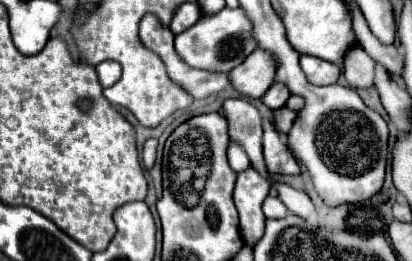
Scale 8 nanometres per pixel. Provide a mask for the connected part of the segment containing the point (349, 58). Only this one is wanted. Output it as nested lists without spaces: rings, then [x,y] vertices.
[[[354,43],[344,55],[344,77],[352,87],[372,87],[374,67],[376,63],[366,55],[360,43]]]

